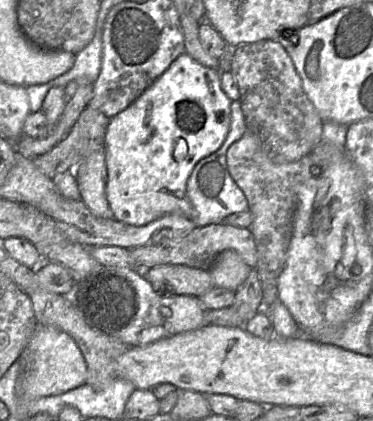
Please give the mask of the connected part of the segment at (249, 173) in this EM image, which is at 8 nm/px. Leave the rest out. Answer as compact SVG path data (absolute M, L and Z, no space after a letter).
M248 129L227 152L228 171L243 191L252 214L249 227L257 251L268 270L277 276L283 269L293 233L293 219L300 184L310 177L310 158L306 155L291 163L275 163L264 150L259 135Z

